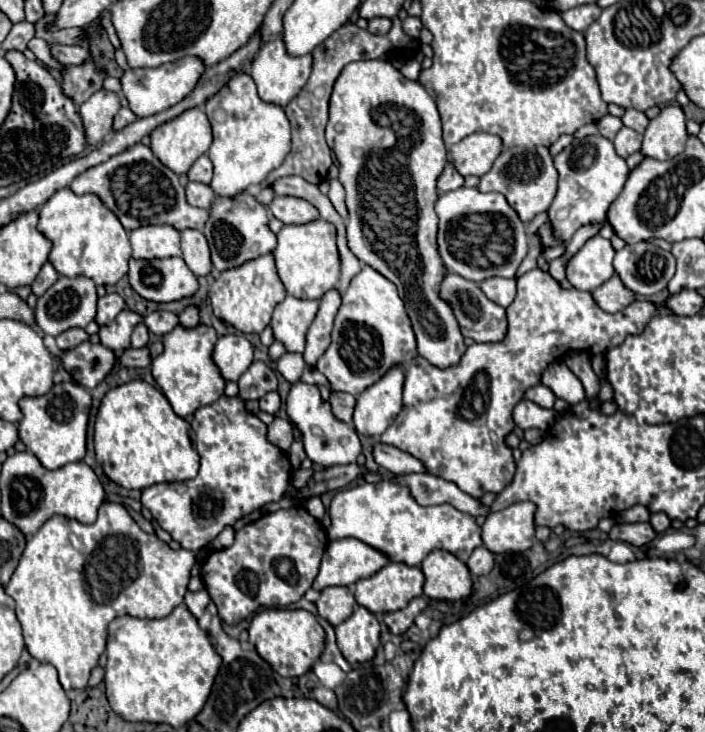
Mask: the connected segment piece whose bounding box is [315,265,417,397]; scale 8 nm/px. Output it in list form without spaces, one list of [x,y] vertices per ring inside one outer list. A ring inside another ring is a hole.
[[[363,265],[343,293],[343,303],[331,333],[331,345],[315,367],[329,379],[331,391],[345,391],[357,397],[363,389],[373,385],[389,365],[409,365],[415,355],[415,335],[395,285],[381,277],[373,267]]]

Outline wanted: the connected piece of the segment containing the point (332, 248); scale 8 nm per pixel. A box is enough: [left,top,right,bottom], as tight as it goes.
[273,219,341,299]

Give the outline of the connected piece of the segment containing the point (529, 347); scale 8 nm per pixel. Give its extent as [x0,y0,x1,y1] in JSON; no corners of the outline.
[381,269,657,499]

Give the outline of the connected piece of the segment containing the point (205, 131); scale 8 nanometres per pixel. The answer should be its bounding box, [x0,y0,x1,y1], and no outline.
[151,107,213,175]

